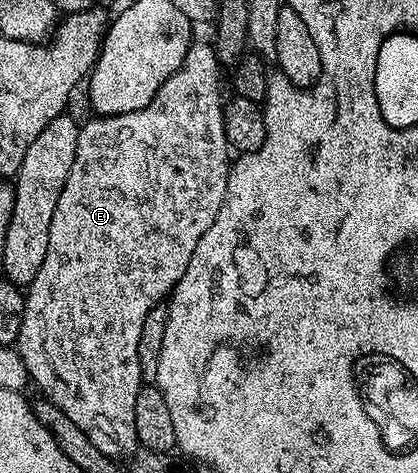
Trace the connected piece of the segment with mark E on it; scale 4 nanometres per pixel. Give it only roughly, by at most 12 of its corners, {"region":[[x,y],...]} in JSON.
{"region":[[222,95],[81,124],[27,376],[111,457],[137,345],[226,200]]}

